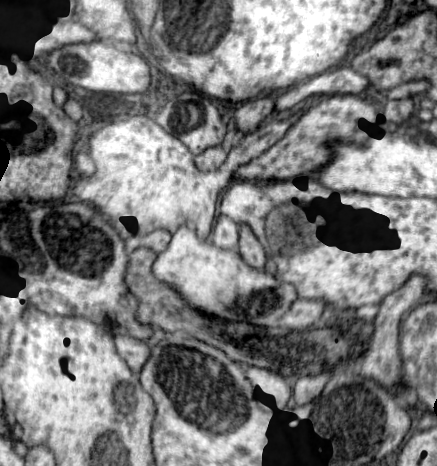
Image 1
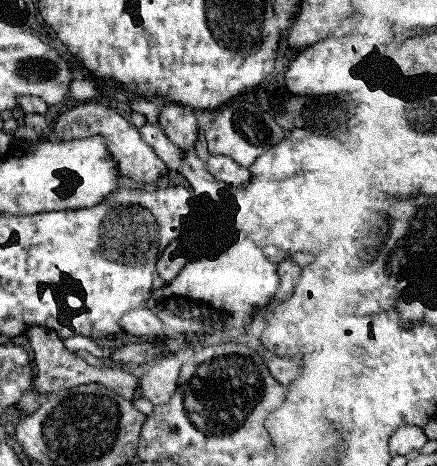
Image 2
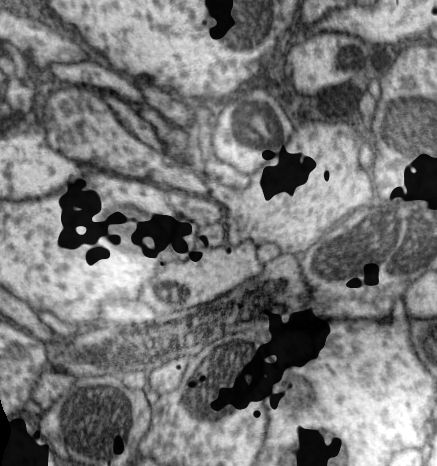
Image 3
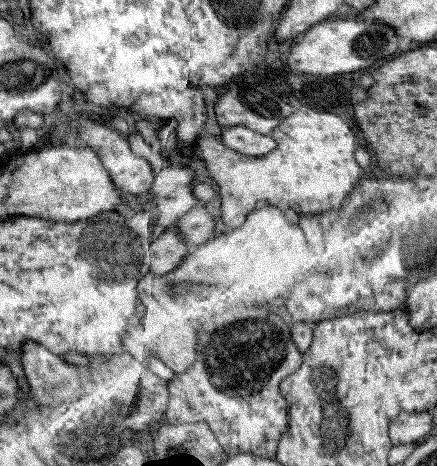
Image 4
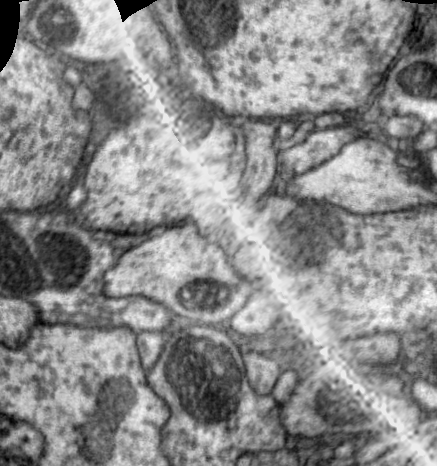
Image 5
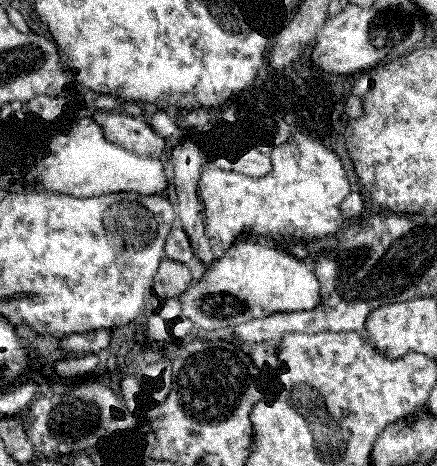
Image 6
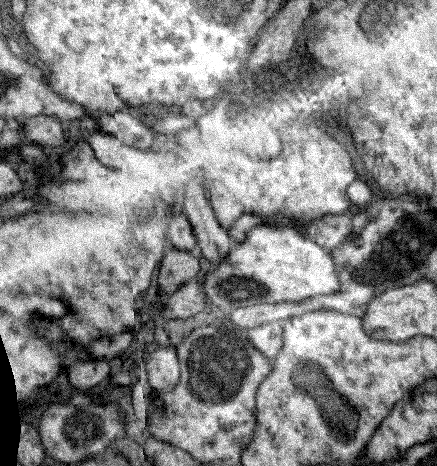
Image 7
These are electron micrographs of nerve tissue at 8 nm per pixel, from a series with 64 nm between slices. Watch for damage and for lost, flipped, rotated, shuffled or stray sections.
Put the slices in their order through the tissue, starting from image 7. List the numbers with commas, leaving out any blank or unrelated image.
7, 6, 5, 4, 2, 1, 3

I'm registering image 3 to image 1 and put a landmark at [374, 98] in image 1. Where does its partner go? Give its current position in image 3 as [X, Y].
[47, 89]

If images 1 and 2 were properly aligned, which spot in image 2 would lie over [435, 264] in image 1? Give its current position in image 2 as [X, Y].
[5, 298]

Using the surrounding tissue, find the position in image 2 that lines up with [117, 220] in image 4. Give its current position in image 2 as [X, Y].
[133, 203]

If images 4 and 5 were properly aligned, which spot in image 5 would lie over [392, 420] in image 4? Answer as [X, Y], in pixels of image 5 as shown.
[35, 434]

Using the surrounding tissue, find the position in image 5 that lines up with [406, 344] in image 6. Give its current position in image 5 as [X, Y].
[5, 339]

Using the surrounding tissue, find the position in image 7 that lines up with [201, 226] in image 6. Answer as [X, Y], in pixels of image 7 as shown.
[209, 207]

